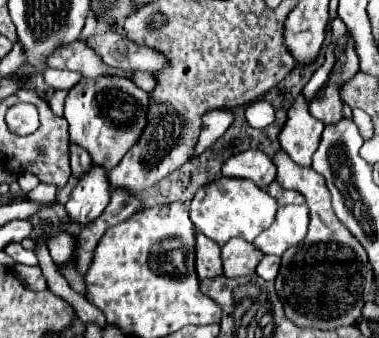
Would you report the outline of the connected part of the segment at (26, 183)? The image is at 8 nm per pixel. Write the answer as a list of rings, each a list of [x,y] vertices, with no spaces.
[[[22,172],[22,174],[18,174],[18,184],[20,184],[20,190],[22,192],[30,192],[30,190],[34,190],[36,186],[38,186],[38,178],[34,176],[34,174],[30,174],[30,172]]]

